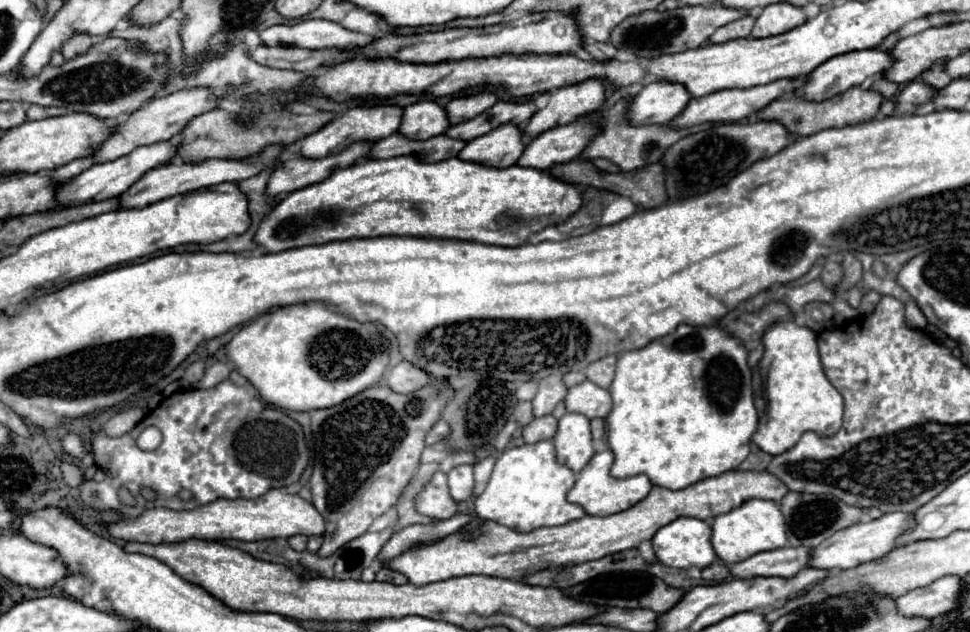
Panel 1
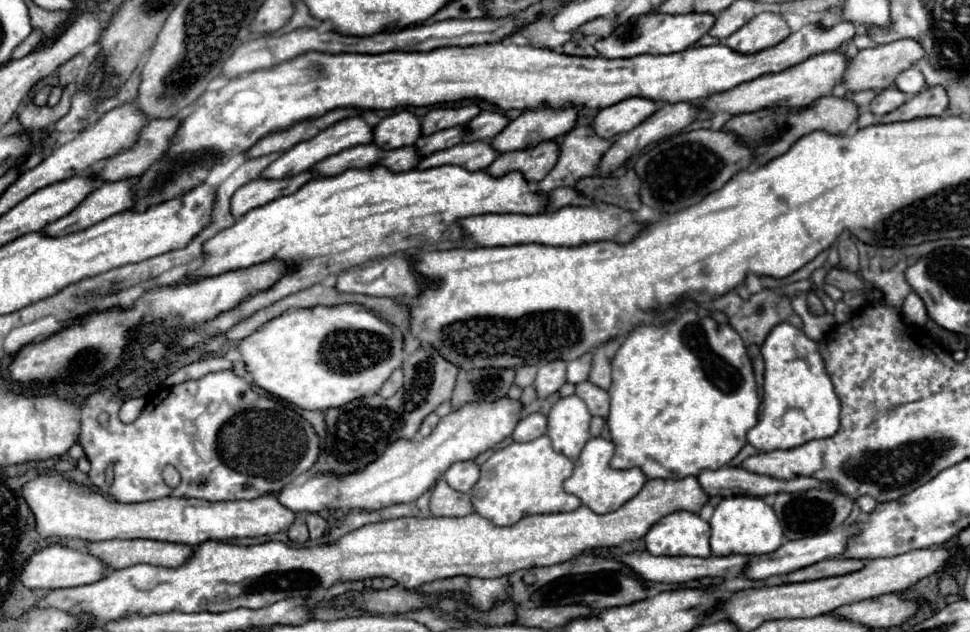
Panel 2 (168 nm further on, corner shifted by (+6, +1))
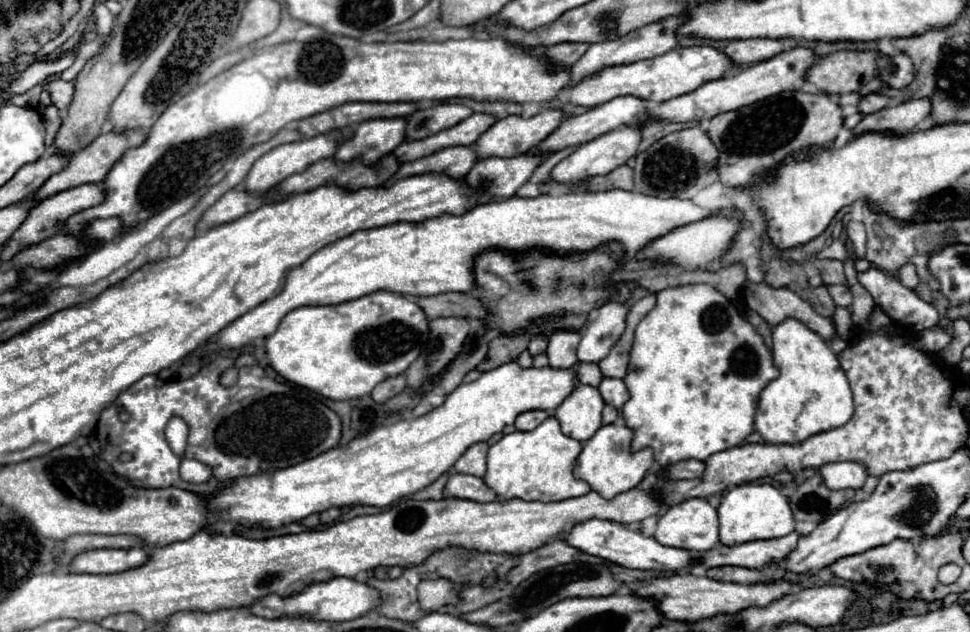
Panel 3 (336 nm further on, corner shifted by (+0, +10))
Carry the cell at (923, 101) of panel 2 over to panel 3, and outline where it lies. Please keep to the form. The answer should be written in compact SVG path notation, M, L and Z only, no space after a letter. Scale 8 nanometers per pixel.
M926 99L886 107L878 113L862 117L862 121L852 129L850 141L868 133L868 131L870 133L890 133L890 135L896 135L896 137L906 135L920 121L924 121L928 115L930 115L930 101L926 101Z

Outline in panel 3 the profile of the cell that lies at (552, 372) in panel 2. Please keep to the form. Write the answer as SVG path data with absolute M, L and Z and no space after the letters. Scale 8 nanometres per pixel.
M556 329L550 335L548 343L548 359L554 367L572 367L576 359L576 347L580 343L582 331L568 331L568 329Z

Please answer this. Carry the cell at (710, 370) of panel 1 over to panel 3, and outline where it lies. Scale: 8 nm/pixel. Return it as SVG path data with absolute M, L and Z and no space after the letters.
M680 285L656 293L654 309L638 323L630 351L630 369L624 377L630 399L622 407L624 423L634 429L632 449L654 449L658 465L698 459L740 445L754 431L760 391L778 377L772 353L734 303L710 285Z

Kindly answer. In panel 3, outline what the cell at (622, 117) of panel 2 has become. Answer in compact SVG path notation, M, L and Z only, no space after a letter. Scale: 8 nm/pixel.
M616 97L604 105L598 105L590 111L586 111L584 115L578 115L578 117L568 117L564 119L538 147L542 153L556 153L556 151L562 151L562 149L568 149L568 147L578 147L582 143L588 143L616 127L622 127L622 125L632 125L634 121L638 121L638 117L646 111L646 101L638 99L638 97Z

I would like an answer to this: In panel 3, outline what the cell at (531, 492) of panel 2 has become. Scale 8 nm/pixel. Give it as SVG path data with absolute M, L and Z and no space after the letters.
M548 417L534 431L514 431L504 435L488 451L488 471L484 475L486 485L498 493L500 499L524 499L524 501L564 501L580 497L590 491L590 485L572 475L574 461L582 451L582 443L564 435L556 417Z

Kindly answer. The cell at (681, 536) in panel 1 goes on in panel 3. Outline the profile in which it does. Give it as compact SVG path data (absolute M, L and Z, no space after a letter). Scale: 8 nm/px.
M686 499L682 503L676 503L658 517L658 529L654 533L654 539L662 545L704 553L718 545L718 513L706 499Z

